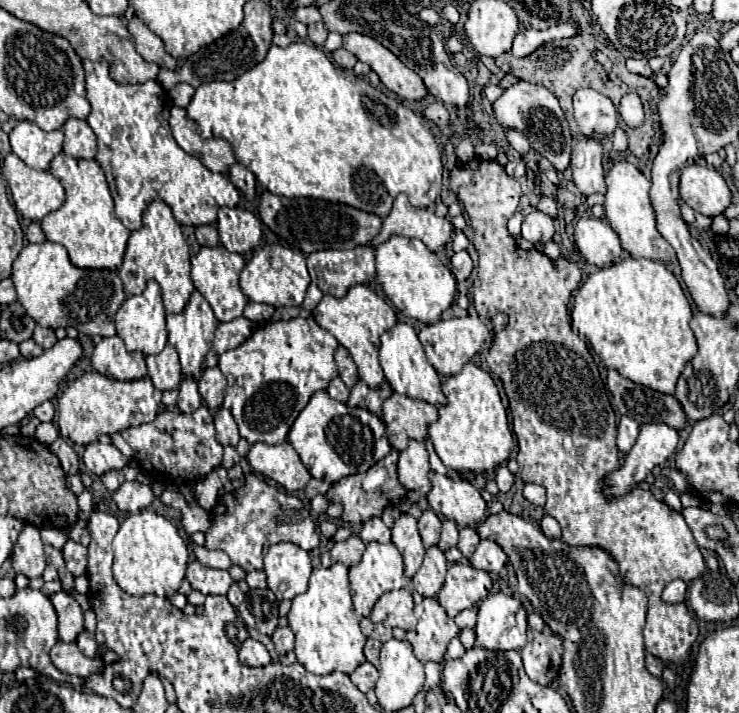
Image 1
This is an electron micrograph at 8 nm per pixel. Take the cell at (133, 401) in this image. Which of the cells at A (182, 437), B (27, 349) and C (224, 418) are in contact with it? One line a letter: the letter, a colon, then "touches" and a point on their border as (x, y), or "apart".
A: touches (140, 424)
B: apart
C: apart

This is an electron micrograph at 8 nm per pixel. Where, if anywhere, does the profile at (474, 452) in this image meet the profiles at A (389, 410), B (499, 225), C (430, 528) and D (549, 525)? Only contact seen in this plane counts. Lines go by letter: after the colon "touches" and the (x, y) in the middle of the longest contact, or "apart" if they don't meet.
A: touches (433, 421)
B: touches (509, 418)
C: apart
D: apart

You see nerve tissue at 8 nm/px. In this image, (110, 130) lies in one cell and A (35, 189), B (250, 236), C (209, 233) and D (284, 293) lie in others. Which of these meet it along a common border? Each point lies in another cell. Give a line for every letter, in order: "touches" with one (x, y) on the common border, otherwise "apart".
A: apart
B: touches (224, 206)
C: touches (204, 224)
D: apart

